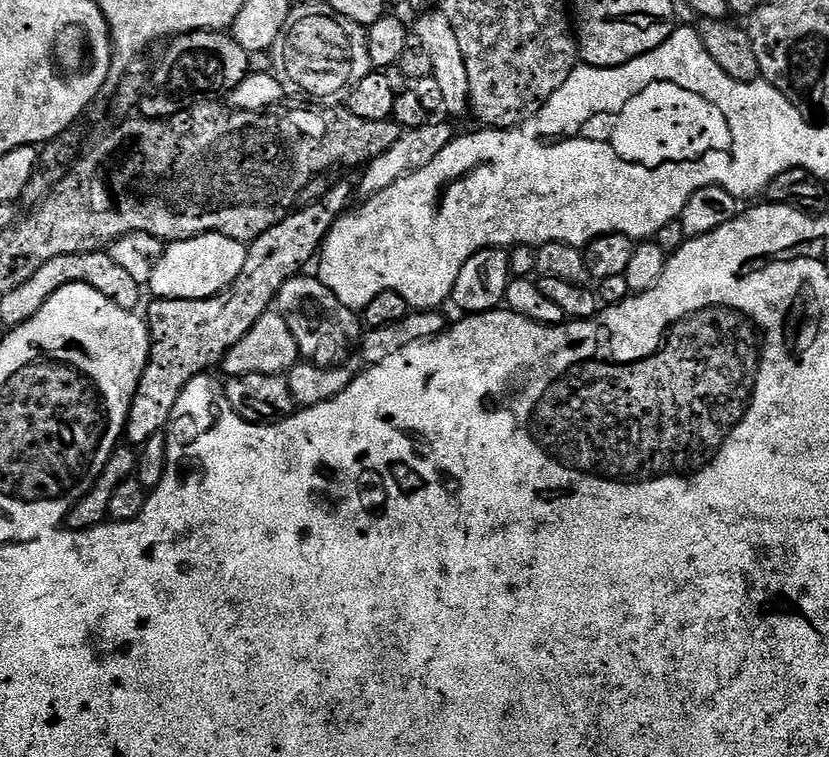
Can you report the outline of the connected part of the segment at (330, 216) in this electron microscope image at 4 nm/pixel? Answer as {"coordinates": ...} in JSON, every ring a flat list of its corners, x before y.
{"coordinates":[[340,180,328,193,325,194,321,200,316,200,313,204,308,204,305,208,302,206,297,207,295,210,292,210,288,215,282,217,278,223,274,226,270,226,270,230,266,230,266,234,262,234,258,239,252,241,251,244,247,245,248,257,246,258,246,263,242,266,242,274,238,274,238,278,234,278,234,282,229,288,222,289,218,294,214,294,210,298,202,298,201,300,162,300,159,298,153,299,151,302,152,305,148,308,148,316,146,315,146,357,148,356,148,361,143,361,142,371,139,373,138,379,134,385,134,391,130,396,130,403,128,405,128,422,124,425,124,436,126,440,129,440,130,443,136,444,135,446,142,446,150,438,154,438,154,434,159,432,164,432,167,429,169,420,172,419,172,411,174,410,174,402,178,402,178,398,182,394,182,390,188,385,188,383,193,380,196,376,203,376,209,370,212,370,212,367,219,365,223,361,224,356,230,351,244,335,252,329,254,322,258,318,262,318,266,313,270,311,273,307,276,295,278,290,282,290,282,286,290,279,291,276,297,275,301,271,300,264,308,264,317,259,318,253,323,245,324,237,327,236,330,229,334,226,334,222,340,219,344,215,346,209,349,207,348,199,351,198,353,192,354,196,354,184,348,180]]}

